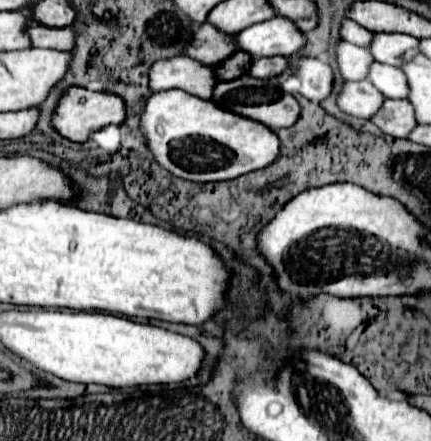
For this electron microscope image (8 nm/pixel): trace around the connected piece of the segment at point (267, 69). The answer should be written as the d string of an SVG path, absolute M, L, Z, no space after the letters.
M261 57L261 59L255 59L249 75L259 79L269 79L269 77L281 75L287 67L289 67L287 57Z

